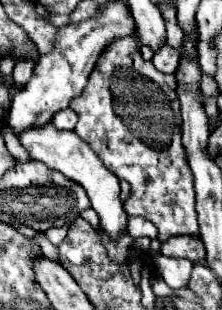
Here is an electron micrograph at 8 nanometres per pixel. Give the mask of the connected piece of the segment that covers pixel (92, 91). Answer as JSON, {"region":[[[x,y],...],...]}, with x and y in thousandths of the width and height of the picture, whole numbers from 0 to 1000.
{"region":[[[622,94],[595,113],[514,126],[441,184],[396,274],[351,319],[315,326],[342,358],[342,435],[595,603],[586,694],[685,713],[721,758],[901,765],[874,565],[820,474],[820,377],[784,242],[721,235],[631,177]]]}

